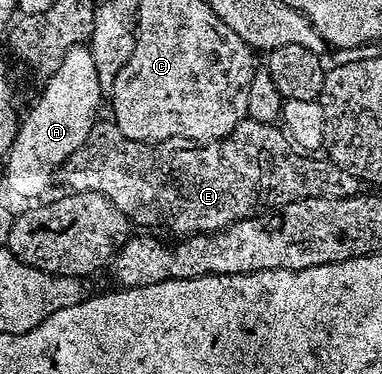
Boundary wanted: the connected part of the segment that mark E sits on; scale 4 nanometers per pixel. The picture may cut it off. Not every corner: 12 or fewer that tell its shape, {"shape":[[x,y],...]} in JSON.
{"shape":[[245,119],[151,145],[97,123],[64,161],[140,225],[217,233],[362,182]]}

